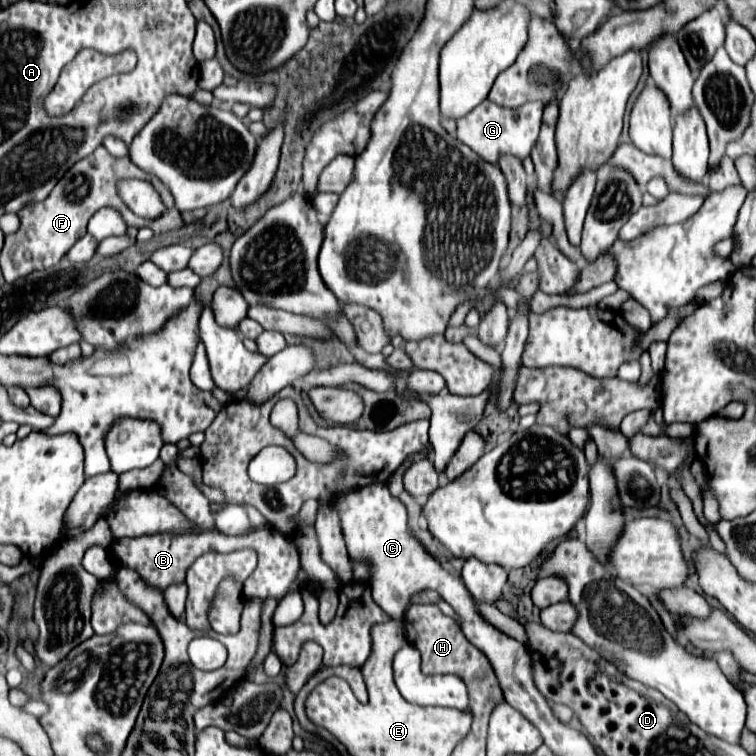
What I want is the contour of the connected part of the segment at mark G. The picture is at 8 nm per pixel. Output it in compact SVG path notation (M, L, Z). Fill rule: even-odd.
M485 99L479 107L475 107L465 117L457 119L457 139L471 147L483 161L499 165L499 157L513 155L517 159L529 157L541 127L543 115L543 101L529 101L517 109L501 107L489 99Z

